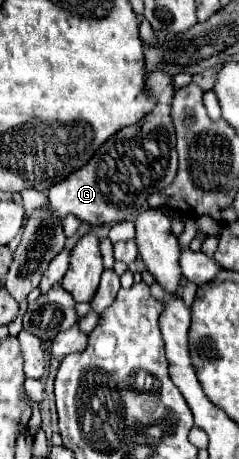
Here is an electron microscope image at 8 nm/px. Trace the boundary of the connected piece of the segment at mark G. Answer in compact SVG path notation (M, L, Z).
M153 70L147 76L147 90L153 98L157 98L153 112L149 112L139 124L119 130L85 166L49 188L47 198L59 216L73 214L81 222L95 226L133 220L137 214L149 208L147 198L151 194L167 188L167 184L173 182L177 174L175 126L171 118L171 100L175 94L173 76L165 70Z

